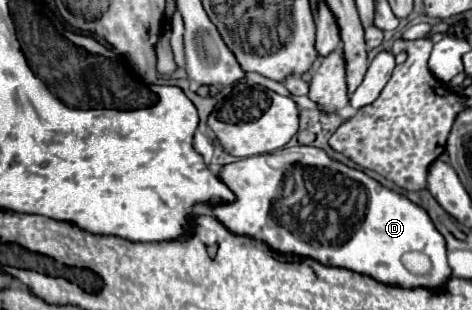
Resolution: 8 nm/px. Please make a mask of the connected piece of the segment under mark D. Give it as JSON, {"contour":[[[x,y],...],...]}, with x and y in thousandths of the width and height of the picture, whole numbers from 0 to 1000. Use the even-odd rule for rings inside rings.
{"contour":[[[623,471],[623,477],[593,477],[593,490],[551,497],[513,510],[492,529],[475,529],[466,542],[462,574],[496,619],[500,645],[492,658],[458,658],[441,665],[458,684],[458,703],[500,755],[534,761],[564,781],[572,800],[627,819],[644,832],[665,832],[695,858],[737,865],[746,877],[763,877],[788,890],[801,910],[852,923],[852,929],[915,929],[932,935],[945,903],[958,890],[958,871],[945,839],[945,781],[915,723],[911,697],[886,658],[873,658],[860,632],[814,606],[792,574],[775,568],[767,548],[737,542],[725,523],[703,516],[682,477],[665,471]],[[856,813],[898,813],[915,839],[911,884],[869,884],[856,852],[847,845]]]}

